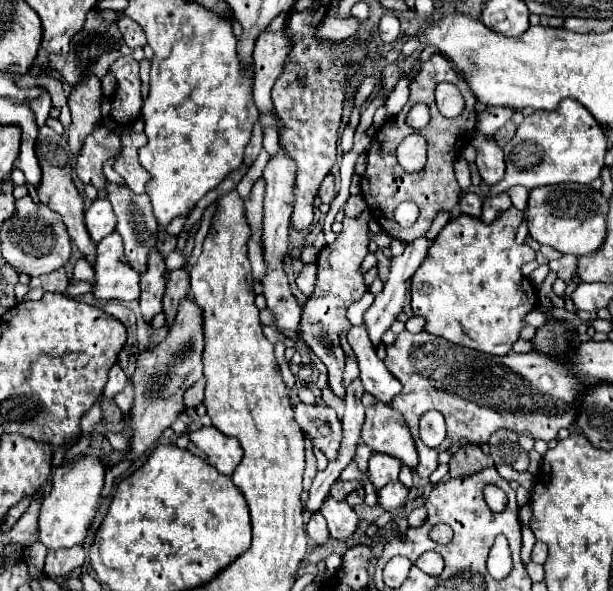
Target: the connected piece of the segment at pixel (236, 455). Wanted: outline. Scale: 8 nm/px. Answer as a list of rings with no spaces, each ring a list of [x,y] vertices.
[[[203,427],[195,433],[189,433],[189,439],[207,455],[207,463],[223,475],[233,475],[235,467],[243,459],[241,443],[235,437],[223,435],[215,427]]]

